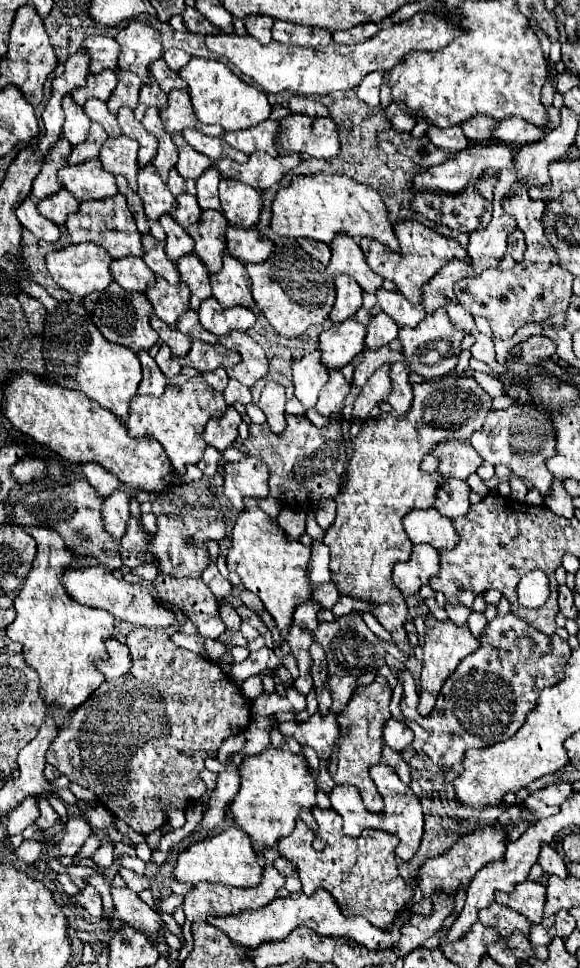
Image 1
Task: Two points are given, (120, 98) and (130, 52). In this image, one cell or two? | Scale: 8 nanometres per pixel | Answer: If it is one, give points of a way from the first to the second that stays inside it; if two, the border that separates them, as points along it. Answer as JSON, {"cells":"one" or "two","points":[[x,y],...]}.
{"cells":"two","points":[[116,69],[125,72],[134,72],[137,76],[139,76]]}

